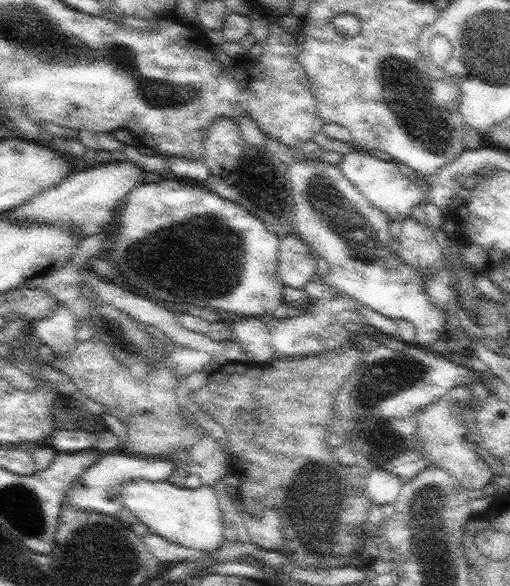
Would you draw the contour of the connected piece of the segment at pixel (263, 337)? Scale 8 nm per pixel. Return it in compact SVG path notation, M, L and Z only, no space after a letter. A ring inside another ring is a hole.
M257 316L242 318L233 325L235 340L250 357L248 364L266 365L277 357L272 345L270 325L261 321Z

